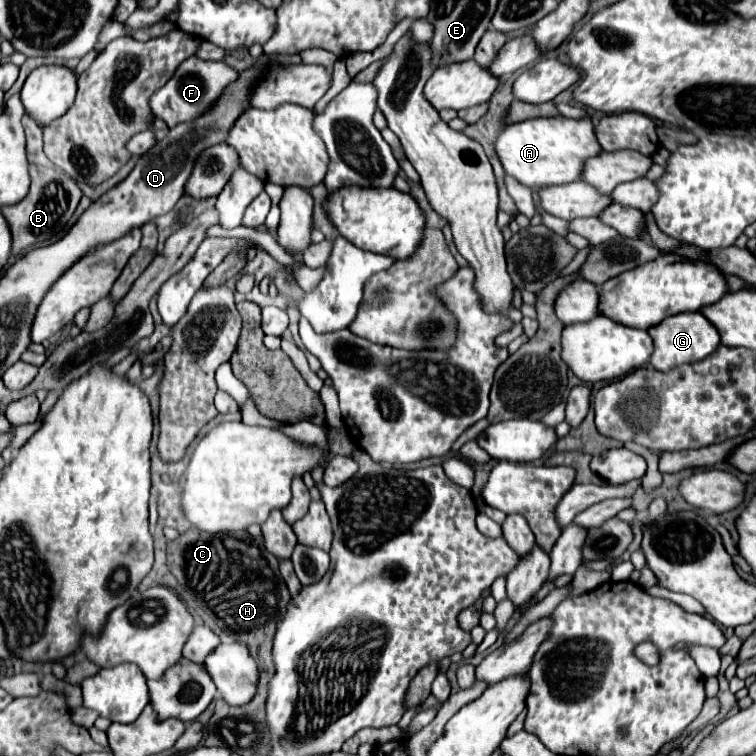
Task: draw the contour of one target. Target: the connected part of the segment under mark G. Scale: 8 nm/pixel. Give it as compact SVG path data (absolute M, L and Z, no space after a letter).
M680 313L680 315L666 317L662 323L650 327L648 335L654 341L654 353L650 357L650 363L658 371L668 371L676 365L700 361L720 345L720 335L716 333L714 325L710 325L710 321L700 317L700 313Z

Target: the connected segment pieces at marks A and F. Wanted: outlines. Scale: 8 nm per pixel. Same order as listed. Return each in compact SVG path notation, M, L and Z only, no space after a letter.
M558 115L526 119L508 125L496 141L496 153L504 171L528 187L550 187L578 181L584 171L584 161L600 155L600 151L602 149L596 141L594 123L590 117L568 119Z
M190 57L180 63L174 77L156 93L156 97L150 99L150 107L156 117L164 119L168 127L174 127L210 111L214 107L214 101L218 101L224 89L236 79L238 79L238 71L234 71L222 61L202 61L198 57Z

